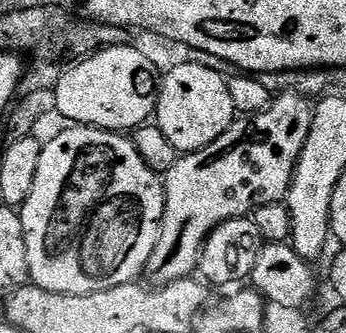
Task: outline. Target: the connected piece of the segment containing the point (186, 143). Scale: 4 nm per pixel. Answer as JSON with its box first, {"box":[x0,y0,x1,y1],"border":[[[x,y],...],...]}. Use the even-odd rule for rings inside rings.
{"box":[154,65,237,154],"border":[[[176,65],[158,85],[154,123],[177,154],[193,153],[218,139],[237,120],[225,74],[208,65]]]}

